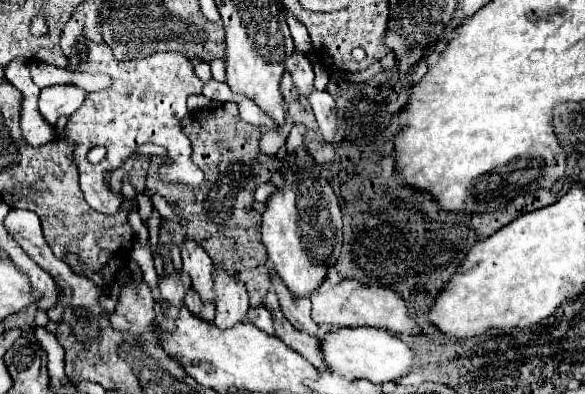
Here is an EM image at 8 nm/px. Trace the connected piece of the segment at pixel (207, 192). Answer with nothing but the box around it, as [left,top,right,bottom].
[144,102,284,308]

